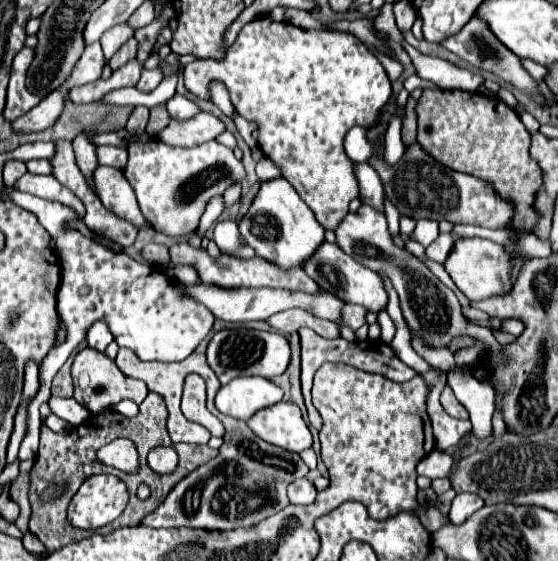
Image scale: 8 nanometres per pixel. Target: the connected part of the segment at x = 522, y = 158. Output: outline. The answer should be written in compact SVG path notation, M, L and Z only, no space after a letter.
M424 89L422 97L416 103L416 115L418 115L418 143L420 147L434 157L438 163L470 173L474 177L492 181L492 185L508 199L516 201L516 221L514 227L518 233L524 233L524 227L530 227L534 223L536 211L532 209L532 201L542 185L542 169L536 165L536 161L528 155L530 135L524 129L522 121L518 119L514 109L508 109L498 97L484 97L482 93L468 93L468 91L434 91Z

